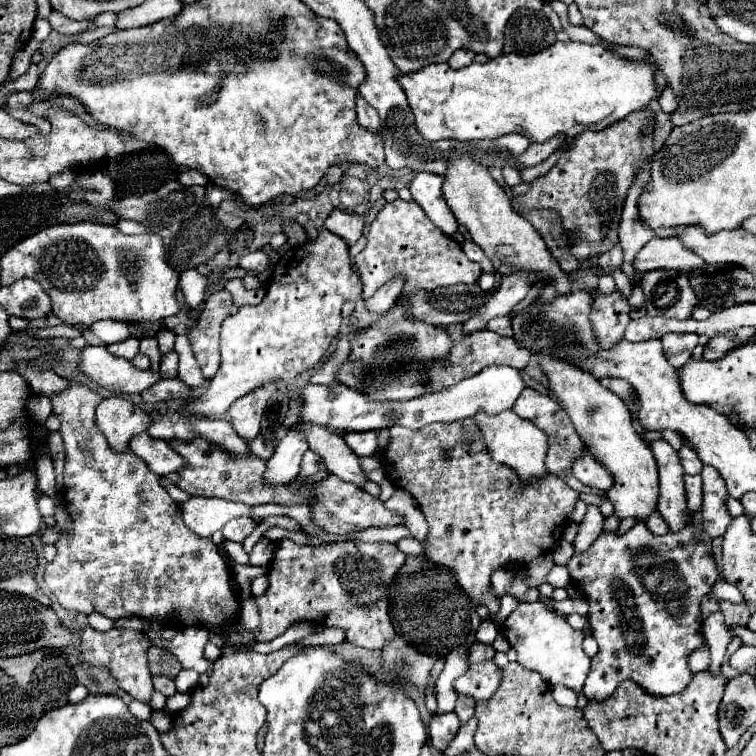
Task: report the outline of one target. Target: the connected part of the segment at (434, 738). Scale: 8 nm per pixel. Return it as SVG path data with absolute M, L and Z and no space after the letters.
M453 712L449 714L433 714L431 716L431 726L429 726L429 740L431 740L431 746L439 752L443 752L455 738L457 730L459 730L459 720Z

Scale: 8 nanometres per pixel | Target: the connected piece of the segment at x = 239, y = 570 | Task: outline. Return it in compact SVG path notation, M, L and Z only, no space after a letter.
M236 564L232 568L232 583L237 590L238 599L240 601L248 599L251 596L252 580L266 574L266 567Z

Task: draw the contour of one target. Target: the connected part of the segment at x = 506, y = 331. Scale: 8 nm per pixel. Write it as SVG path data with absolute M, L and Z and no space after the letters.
M493 318L489 324L487 324L487 330L495 332L495 334L501 334L501 336L511 336L511 324L509 324L509 318Z

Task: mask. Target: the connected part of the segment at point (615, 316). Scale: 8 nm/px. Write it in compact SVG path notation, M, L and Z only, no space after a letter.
M617 290L611 294L597 294L589 318L601 348L611 348L623 338L623 332L631 320L629 302Z

